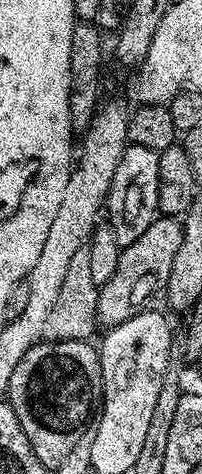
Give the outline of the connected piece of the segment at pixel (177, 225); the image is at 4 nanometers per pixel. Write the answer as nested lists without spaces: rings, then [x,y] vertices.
[[[162,215],[154,220],[148,229],[132,245],[122,248],[120,261],[116,261],[116,273],[108,277],[108,281],[98,289],[99,301],[96,304],[97,322],[109,329],[128,321],[147,306],[146,303],[154,294],[165,288],[172,273],[172,261],[176,261],[176,253],[180,253],[180,241],[184,241],[184,226],[181,218]]]

